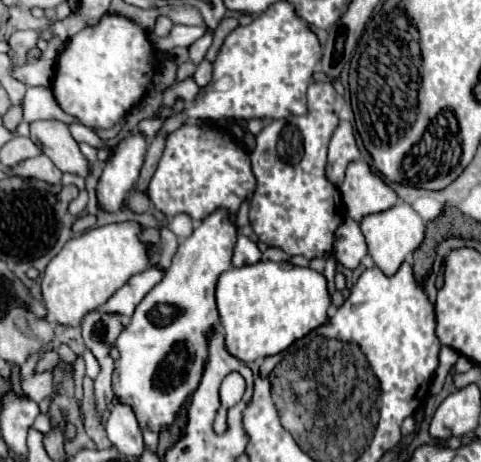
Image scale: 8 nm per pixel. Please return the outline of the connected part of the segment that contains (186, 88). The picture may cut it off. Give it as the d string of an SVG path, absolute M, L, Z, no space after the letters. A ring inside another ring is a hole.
M193 78L183 80L181 84L177 84L177 94L179 96L195 96L199 92L199 86L193 82Z

